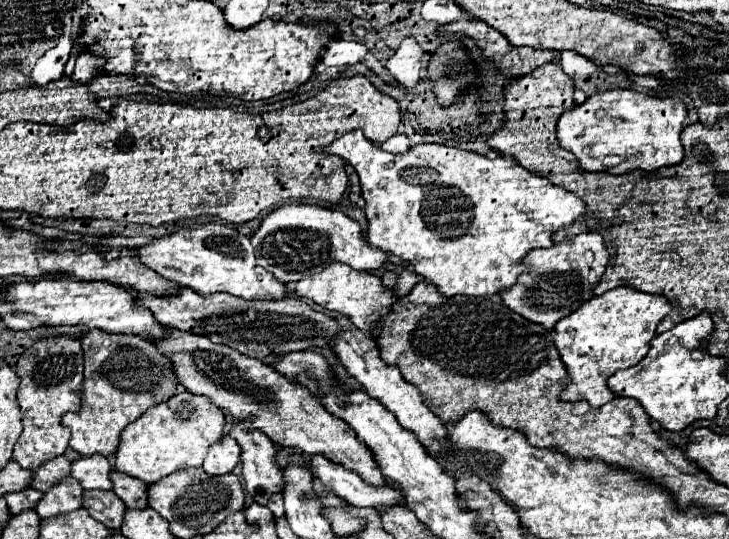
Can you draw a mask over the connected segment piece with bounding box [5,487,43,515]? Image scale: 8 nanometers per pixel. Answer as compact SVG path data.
M27 487L27 489L17 491L17 493L7 493L7 495L5 495L5 501L7 501L11 513L17 515L17 513L21 513L21 511L25 511L25 509L33 509L33 507L37 505L37 501L41 499L41 495L43 495L43 493L39 493L39 491L31 489L31 487Z

